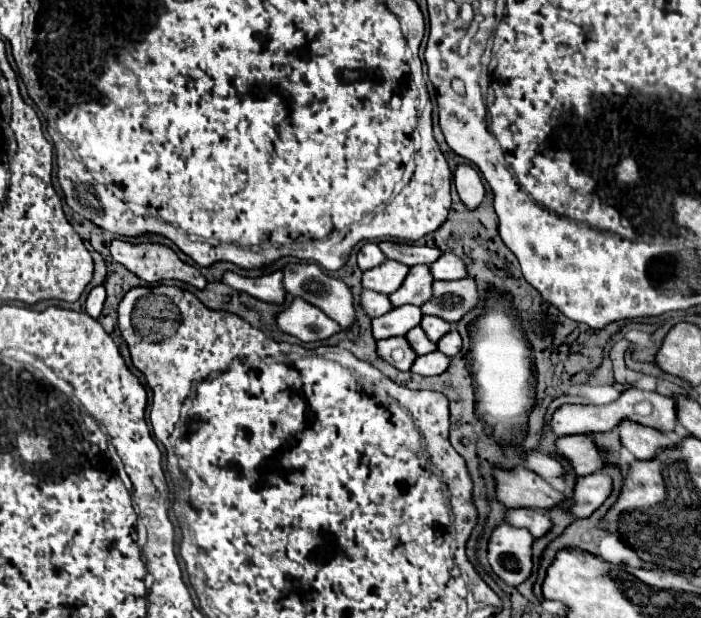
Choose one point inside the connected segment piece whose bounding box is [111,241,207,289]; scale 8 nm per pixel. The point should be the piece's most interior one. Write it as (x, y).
(153, 263)

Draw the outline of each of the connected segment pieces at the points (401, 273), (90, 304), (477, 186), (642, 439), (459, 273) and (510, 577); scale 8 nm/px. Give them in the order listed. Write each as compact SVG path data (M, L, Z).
M387 259L381 267L375 267L363 273L363 287L389 295L401 287L407 273L409 273L407 265Z
M99 285L99 287L91 289L91 293L89 293L89 297L87 297L87 303L85 303L85 311L87 311L93 319L97 319L99 313L101 313L101 309L103 309L103 301L105 301L105 287Z
M459 165L455 171L455 187L467 209L475 211L481 205L485 197L485 187L475 169L471 169L469 165Z
M621 423L617 431L621 435L621 443L637 459L653 459L661 449L675 447L669 435L661 431L653 431L651 427L641 427L639 423Z
M443 253L441 259L437 259L437 263L431 265L431 271L433 271L433 277L439 281L455 281L455 279L467 277L465 263L453 253Z
M507 523L493 531L487 557L499 579L513 587L529 579L533 571L533 541L535 537L527 529Z

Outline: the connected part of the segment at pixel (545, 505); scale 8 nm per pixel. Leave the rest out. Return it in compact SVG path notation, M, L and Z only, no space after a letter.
M517 467L513 471L495 471L497 497L509 507L531 507L531 509L553 509L565 503L565 495L555 491L537 473Z

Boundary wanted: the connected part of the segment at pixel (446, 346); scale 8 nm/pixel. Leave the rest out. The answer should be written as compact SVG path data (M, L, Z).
M457 329L449 331L449 335L445 335L445 339L439 339L437 347L439 347L441 353L445 353L449 357L455 357L461 351L461 337L459 337Z

